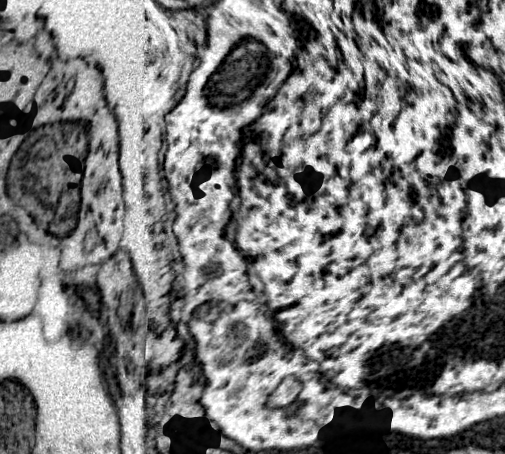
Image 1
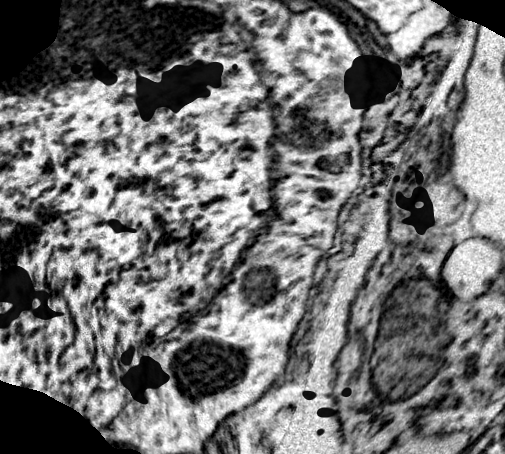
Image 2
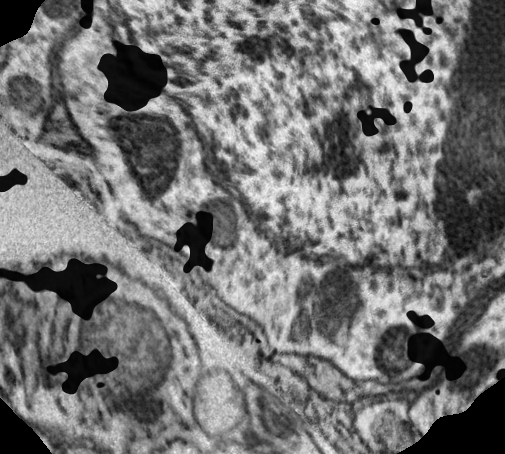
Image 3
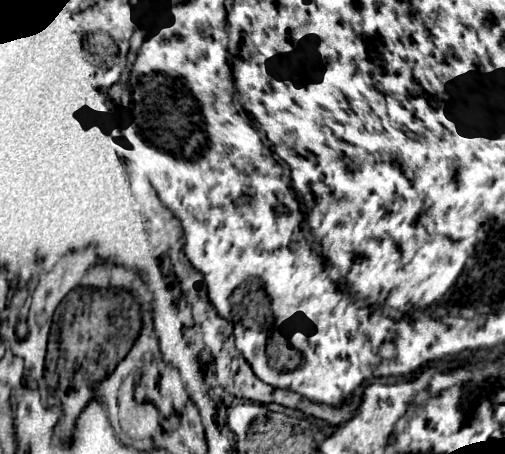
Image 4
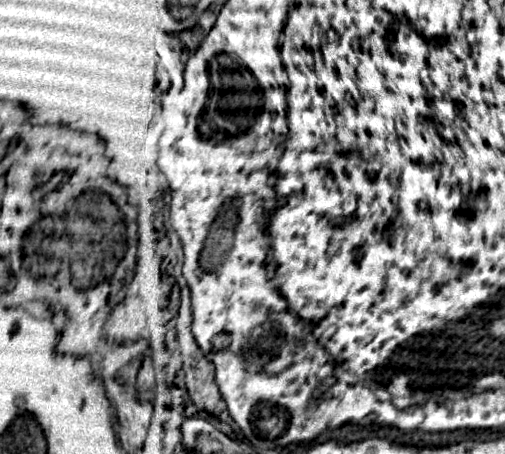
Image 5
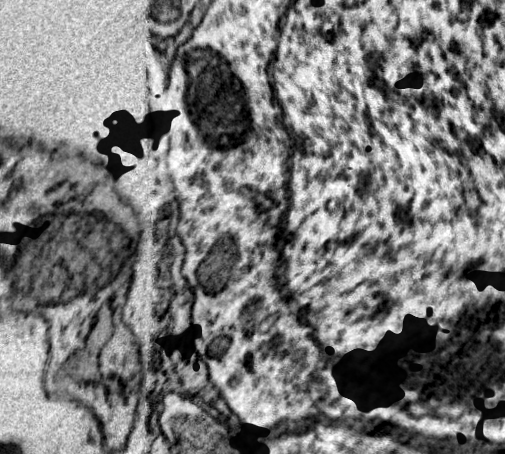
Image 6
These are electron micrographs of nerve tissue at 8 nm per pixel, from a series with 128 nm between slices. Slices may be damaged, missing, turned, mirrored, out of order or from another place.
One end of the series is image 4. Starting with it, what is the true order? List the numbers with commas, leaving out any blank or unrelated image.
4, 6, 5, 3, 2, 1

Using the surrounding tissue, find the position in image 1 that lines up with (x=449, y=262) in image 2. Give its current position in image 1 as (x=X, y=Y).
(x=57, y=278)

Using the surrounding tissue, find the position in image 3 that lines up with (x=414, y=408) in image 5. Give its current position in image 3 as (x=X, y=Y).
(x=503, y=241)

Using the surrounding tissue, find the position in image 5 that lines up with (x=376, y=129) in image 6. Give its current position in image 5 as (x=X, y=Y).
(x=375, y=128)

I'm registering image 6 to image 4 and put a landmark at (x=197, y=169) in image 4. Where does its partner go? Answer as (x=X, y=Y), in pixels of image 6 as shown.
(x=220, y=159)

